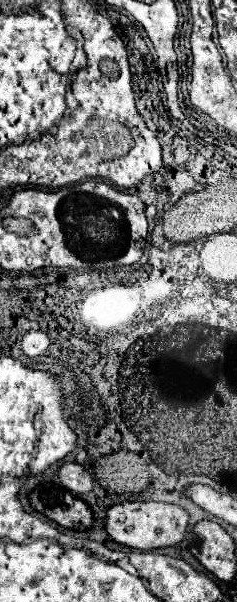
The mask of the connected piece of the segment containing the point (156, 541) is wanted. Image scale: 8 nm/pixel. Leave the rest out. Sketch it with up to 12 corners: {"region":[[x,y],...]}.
{"region":[[165,502],[107,508],[121,546],[157,550],[183,540],[189,514]]}

